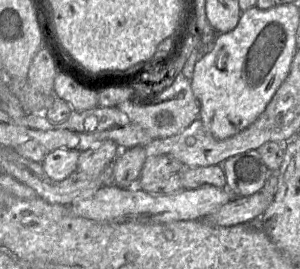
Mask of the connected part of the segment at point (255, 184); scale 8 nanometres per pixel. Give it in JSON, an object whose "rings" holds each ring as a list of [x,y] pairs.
{"rings":[[[258,150],[230,157],[221,166],[227,180],[226,188],[238,198],[258,193],[268,177],[269,169]]]}

